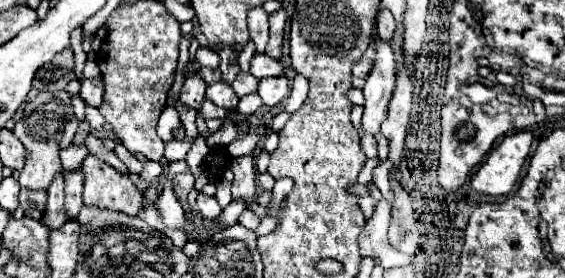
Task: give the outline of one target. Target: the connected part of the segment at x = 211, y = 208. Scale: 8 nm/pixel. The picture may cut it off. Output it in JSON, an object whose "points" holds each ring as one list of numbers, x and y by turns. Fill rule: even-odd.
{"points":[[204,193,198,195,198,207,200,207,202,217,204,217,204,219,210,219,210,221,214,221,214,219,220,215,220,211,222,211,220,205,218,205,218,201,216,201,214,197,204,195]]}

